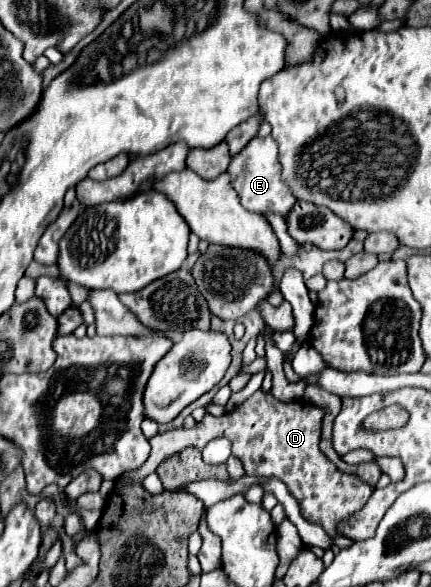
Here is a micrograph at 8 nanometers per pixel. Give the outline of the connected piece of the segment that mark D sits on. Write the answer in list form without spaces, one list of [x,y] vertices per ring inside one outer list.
[[[259,389],[253,397],[249,397],[245,403],[241,403],[237,409],[233,409],[229,415],[223,415],[221,419],[205,415],[205,419],[197,423],[193,429],[181,427],[151,437],[149,439],[151,455],[145,461],[145,467],[141,467],[141,471],[127,471],[125,479],[131,479],[133,483],[141,483],[141,475],[153,473],[161,465],[161,461],[183,451],[185,447],[203,449],[211,439],[227,437],[233,445],[231,453],[237,459],[241,459],[241,463],[245,459],[247,475],[281,479],[287,485],[289,493],[297,499],[301,507],[301,515],[307,521],[321,525],[335,539],[337,523],[357,513],[367,503],[373,489],[369,489],[357,477],[337,471],[337,467],[321,453],[319,443],[323,415],[325,415],[323,409],[307,401],[284,403],[275,399],[271,393],[263,393]]]

